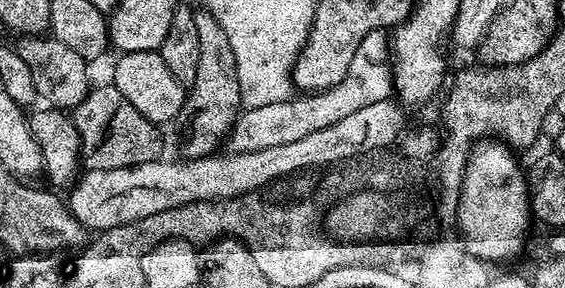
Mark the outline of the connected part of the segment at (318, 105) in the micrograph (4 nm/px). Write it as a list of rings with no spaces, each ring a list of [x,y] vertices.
[[[385,31],[364,34],[344,78],[336,86],[325,88],[323,92],[294,94],[284,102],[268,102],[268,106],[256,106],[245,109],[239,115],[228,137],[228,148],[231,152],[264,150],[267,146],[284,146],[287,142],[297,142],[323,126],[332,126],[340,118],[348,118],[355,110],[363,106],[372,106],[392,94],[392,44]]]

